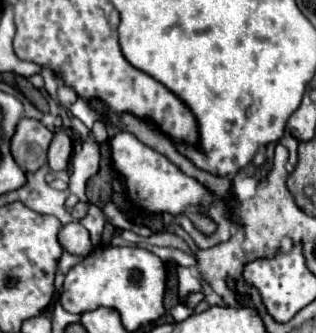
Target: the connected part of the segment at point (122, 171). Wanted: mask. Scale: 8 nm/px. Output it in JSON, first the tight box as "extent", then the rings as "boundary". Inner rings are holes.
{"extent":[111,134,215,234],"boundary":[[[117,134],[115,138],[111,138],[111,158],[113,158],[113,168],[119,172],[121,180],[127,186],[129,200],[139,210],[187,214],[203,234],[215,232],[215,224],[207,216],[199,214],[199,204],[211,202],[213,196],[205,190],[205,186],[201,186],[197,180],[191,180],[189,176],[185,176],[165,156],[157,154],[155,150],[147,150],[147,146],[141,144],[133,134]]]}

